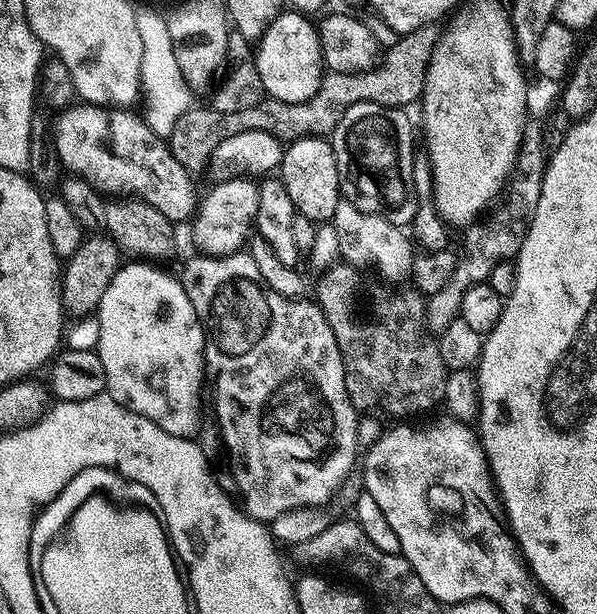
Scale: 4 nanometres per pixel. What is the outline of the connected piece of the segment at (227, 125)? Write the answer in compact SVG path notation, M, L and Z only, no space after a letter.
M438 25L422 26L413 32L396 37L391 47L386 47L381 61L374 70L353 72L352 74L324 73L321 84L315 95L309 100L289 104L285 100L264 97L262 102L253 104L241 112L222 114L210 108L198 110L192 108L177 120L173 128L169 145L173 156L184 166L194 167L194 162L208 159L211 149L217 145L219 139L228 138L237 132L260 130L269 132L274 138L284 144L290 144L302 138L322 138L330 135L331 129L341 120L341 116L353 104L358 102L376 102L382 106L398 106L407 108L410 102L418 103L423 96L423 84L427 64L431 59L431 52L439 41L441 33Z

